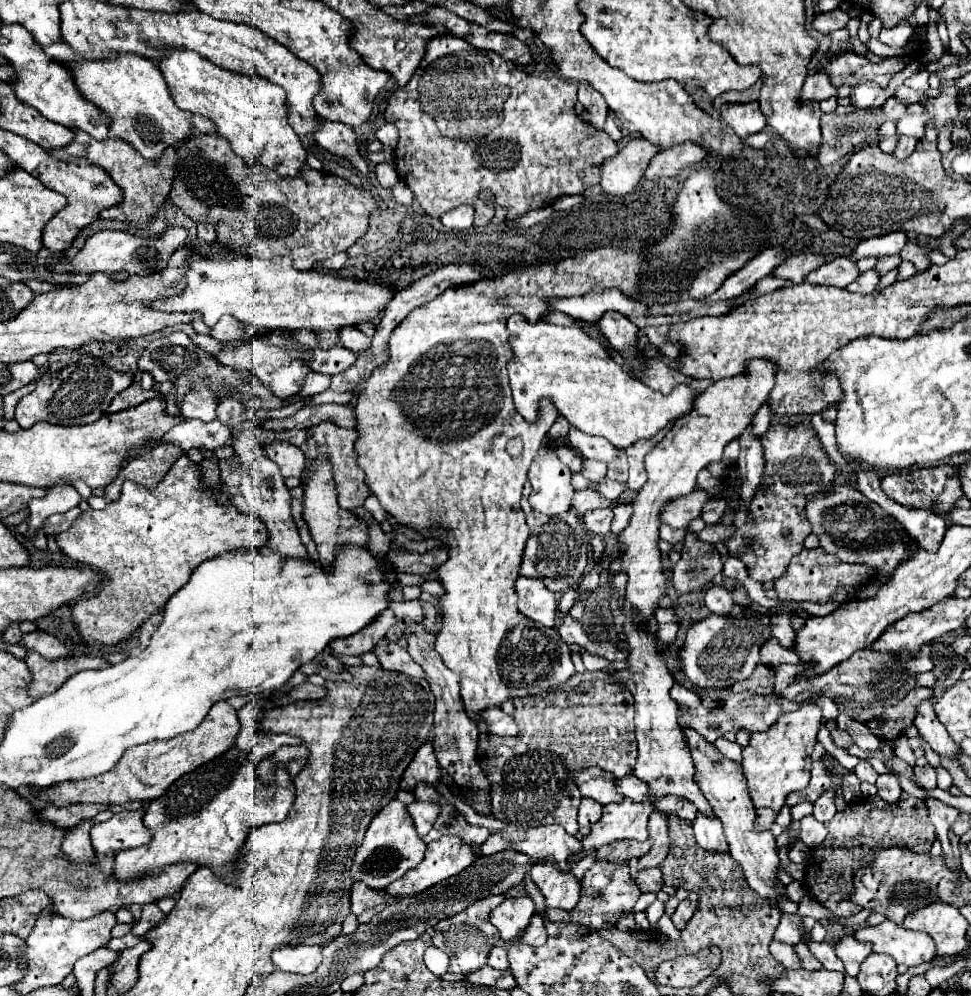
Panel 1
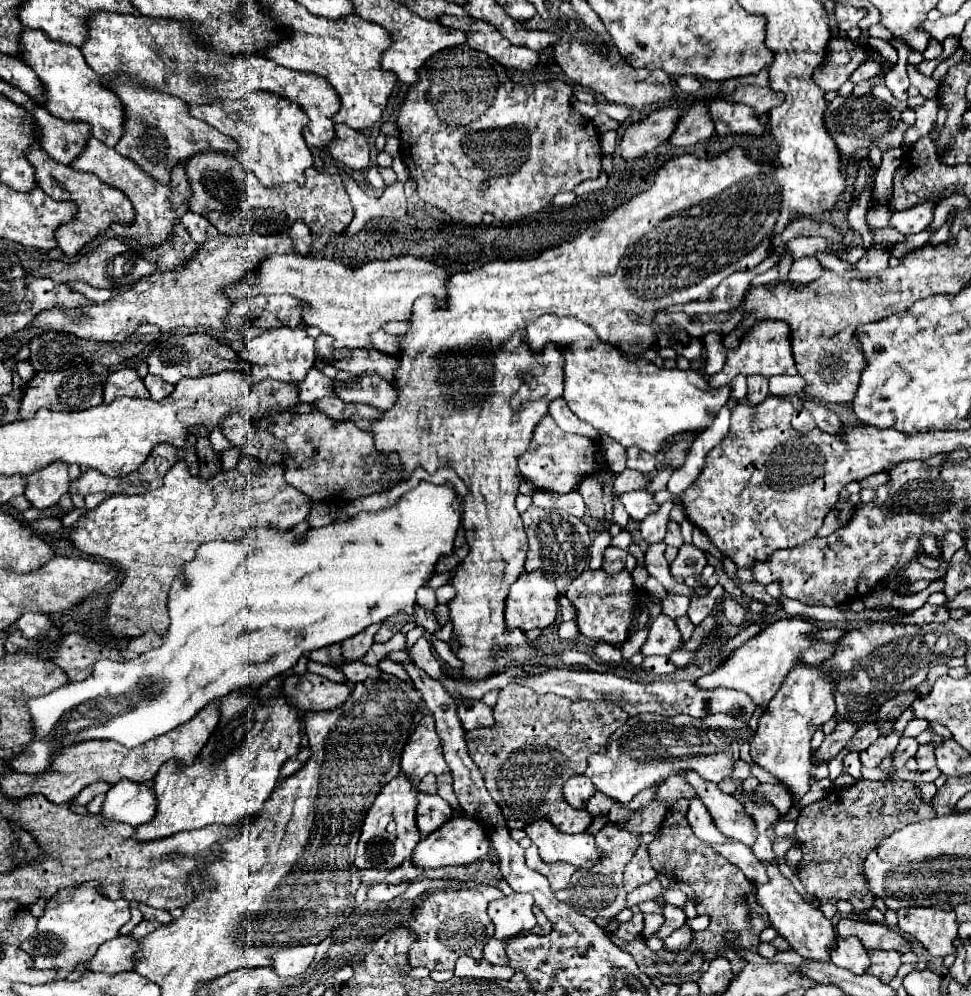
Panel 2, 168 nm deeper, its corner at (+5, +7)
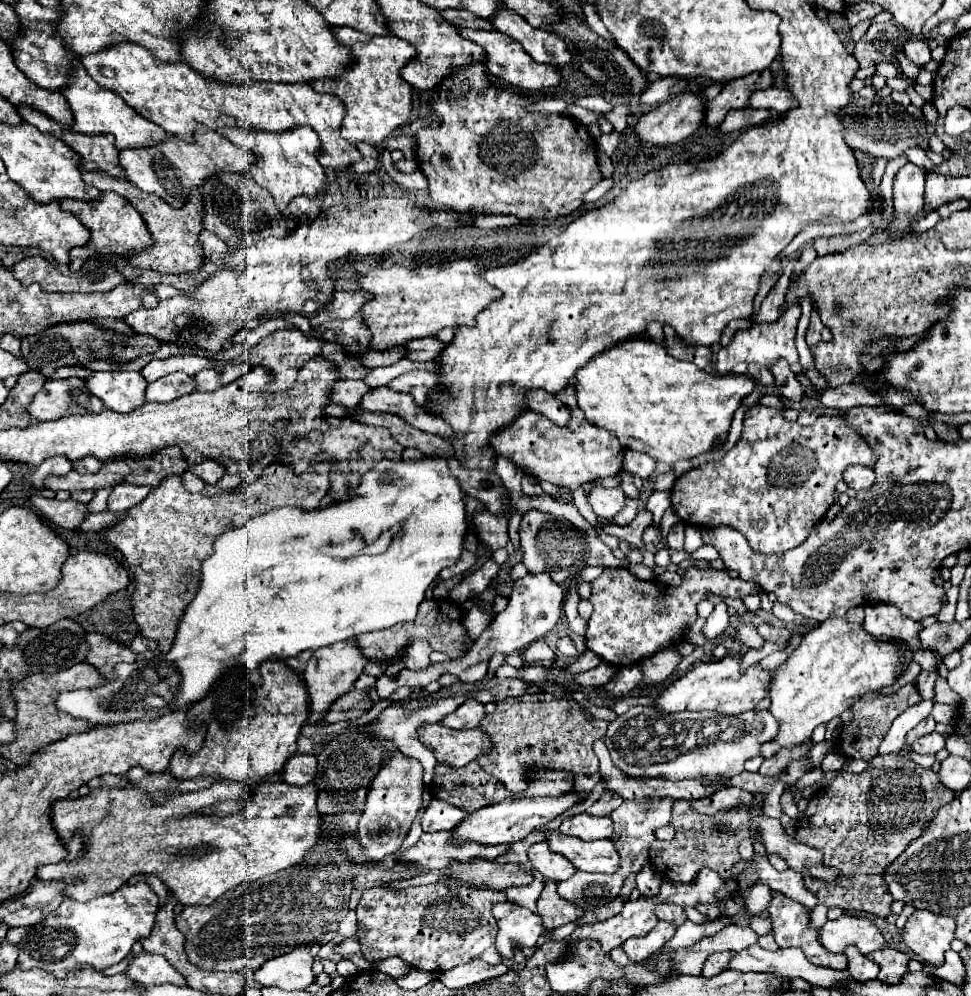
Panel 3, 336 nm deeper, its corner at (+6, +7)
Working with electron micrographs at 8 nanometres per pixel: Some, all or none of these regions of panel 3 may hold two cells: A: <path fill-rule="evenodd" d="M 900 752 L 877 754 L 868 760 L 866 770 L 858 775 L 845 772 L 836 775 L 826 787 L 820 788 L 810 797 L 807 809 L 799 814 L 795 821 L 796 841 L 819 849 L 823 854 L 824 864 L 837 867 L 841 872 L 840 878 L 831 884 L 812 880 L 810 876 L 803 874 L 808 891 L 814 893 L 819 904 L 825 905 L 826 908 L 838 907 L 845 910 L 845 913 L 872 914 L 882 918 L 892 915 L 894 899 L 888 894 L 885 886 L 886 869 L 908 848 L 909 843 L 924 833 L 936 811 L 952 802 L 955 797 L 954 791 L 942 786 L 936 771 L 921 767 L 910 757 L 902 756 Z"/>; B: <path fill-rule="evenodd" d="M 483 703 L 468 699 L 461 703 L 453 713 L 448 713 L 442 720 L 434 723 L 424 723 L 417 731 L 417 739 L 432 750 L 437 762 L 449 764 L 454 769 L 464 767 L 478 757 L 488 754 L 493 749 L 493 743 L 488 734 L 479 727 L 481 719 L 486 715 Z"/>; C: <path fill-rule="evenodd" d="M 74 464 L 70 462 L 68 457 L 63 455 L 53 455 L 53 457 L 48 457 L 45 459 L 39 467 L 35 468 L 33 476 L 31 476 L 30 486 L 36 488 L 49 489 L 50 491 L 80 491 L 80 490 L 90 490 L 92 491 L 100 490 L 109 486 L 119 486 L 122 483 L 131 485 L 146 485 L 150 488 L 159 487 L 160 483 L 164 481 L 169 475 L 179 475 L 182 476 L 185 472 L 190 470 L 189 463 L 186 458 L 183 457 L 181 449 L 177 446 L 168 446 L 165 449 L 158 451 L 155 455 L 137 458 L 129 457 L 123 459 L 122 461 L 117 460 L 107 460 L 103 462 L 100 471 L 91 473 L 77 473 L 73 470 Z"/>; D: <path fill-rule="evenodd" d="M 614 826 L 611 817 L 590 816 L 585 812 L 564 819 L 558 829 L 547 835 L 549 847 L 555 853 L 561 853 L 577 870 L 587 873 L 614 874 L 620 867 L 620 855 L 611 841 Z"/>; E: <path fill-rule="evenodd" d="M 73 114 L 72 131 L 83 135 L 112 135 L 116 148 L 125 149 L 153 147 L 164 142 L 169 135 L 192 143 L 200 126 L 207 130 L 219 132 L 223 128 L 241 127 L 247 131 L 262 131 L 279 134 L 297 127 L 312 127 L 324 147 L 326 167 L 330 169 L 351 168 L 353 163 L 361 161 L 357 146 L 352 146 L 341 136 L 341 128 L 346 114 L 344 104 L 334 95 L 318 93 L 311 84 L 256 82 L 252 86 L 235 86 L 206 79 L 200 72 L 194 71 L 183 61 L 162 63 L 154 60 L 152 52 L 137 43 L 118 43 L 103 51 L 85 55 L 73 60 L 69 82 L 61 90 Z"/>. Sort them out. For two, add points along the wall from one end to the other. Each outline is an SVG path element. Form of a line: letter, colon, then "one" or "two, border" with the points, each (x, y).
A: one
B: two, border (439, 721), (445, 726), (456, 729), (478, 726)
C: two, border (73, 470), (60, 475), (50, 474), (43, 481), (44, 486)
D: two, border (556, 830), (560, 833), (586, 840), (610, 839)
E: two, border (80, 59), (83, 68), (101, 86), (113, 90), (139, 114), (155, 122), (169, 134)

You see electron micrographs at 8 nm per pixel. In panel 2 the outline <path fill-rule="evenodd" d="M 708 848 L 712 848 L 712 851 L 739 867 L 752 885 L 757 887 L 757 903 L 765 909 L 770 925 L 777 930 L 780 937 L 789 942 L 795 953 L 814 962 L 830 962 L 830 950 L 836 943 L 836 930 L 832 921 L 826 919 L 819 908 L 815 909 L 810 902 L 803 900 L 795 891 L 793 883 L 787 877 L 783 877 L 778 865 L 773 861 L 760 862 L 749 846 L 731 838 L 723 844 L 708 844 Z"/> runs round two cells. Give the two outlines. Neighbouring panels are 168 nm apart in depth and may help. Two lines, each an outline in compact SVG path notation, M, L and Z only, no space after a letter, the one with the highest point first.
M728 838L723 844L708 844L708 848L712 848L712 851L739 867L745 877L753 883L752 885L761 886L768 880L768 875L765 867L762 866L762 862L753 854L753 850L744 843Z
M763 861L762 866L766 869L768 880L761 886L756 886L756 899L759 906L765 909L770 925L801 957L812 959L814 962L830 962L830 950L836 943L836 930L832 921L826 919L819 908L815 909L810 902L803 900L795 891L793 883L787 877L783 877L779 866L773 861Z

